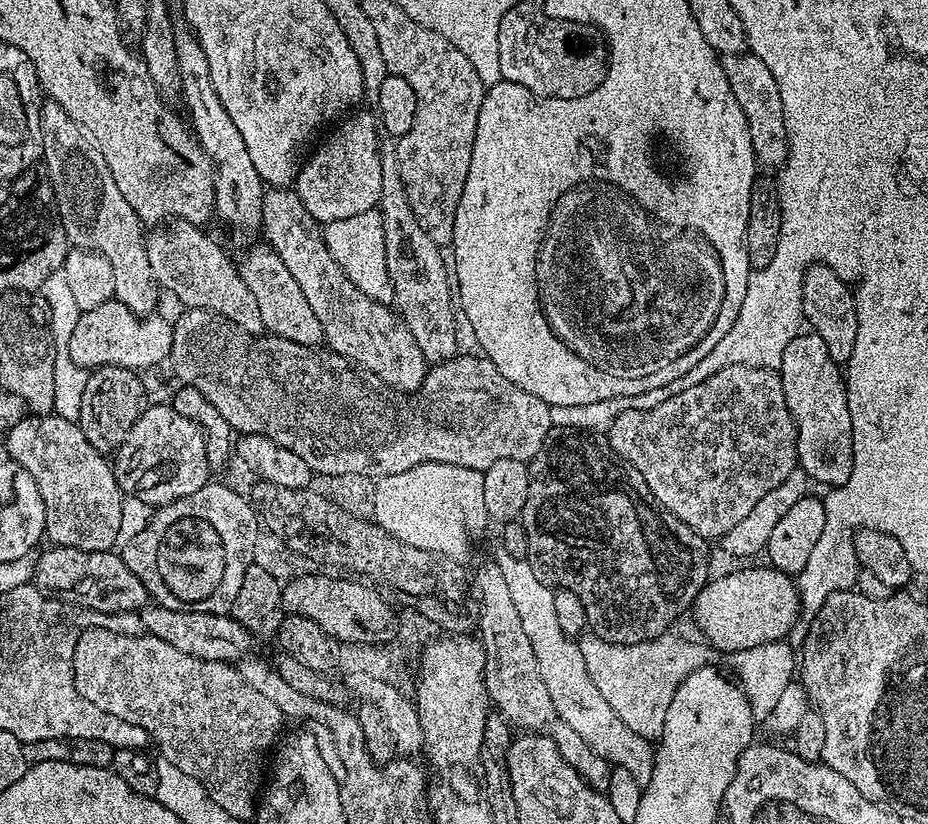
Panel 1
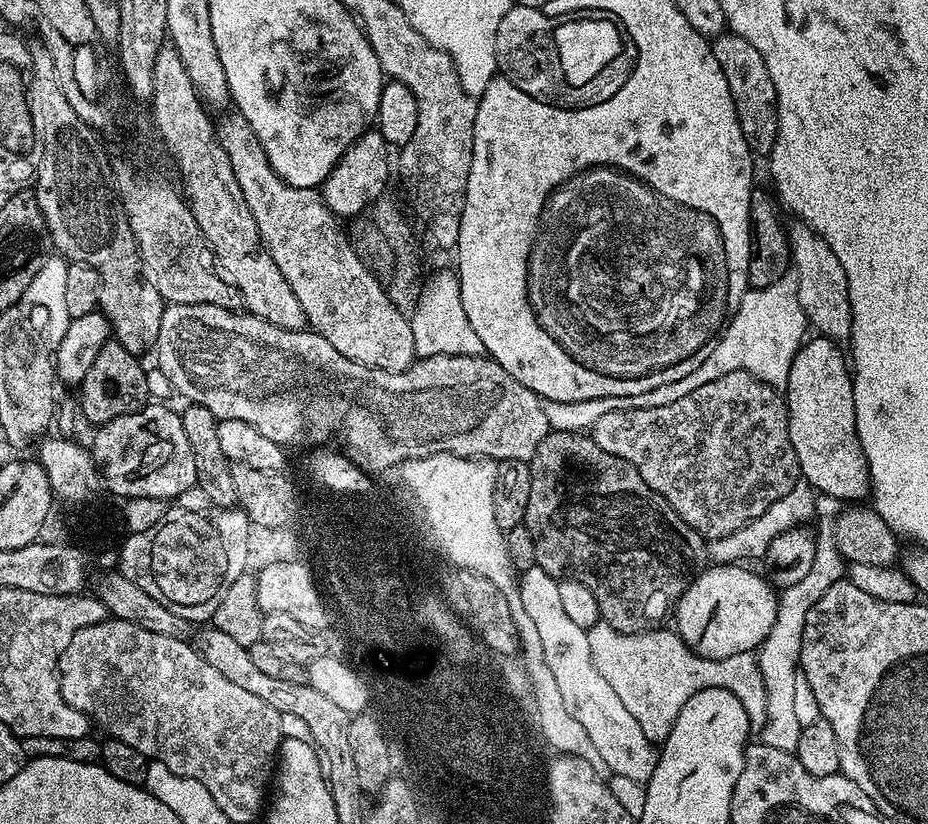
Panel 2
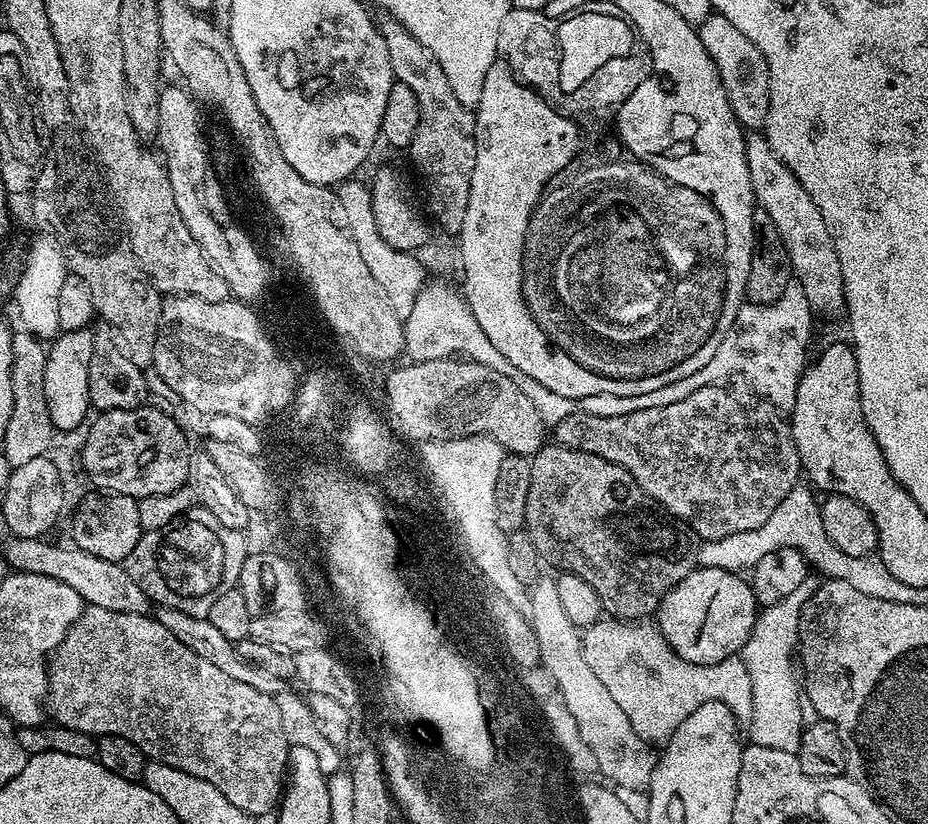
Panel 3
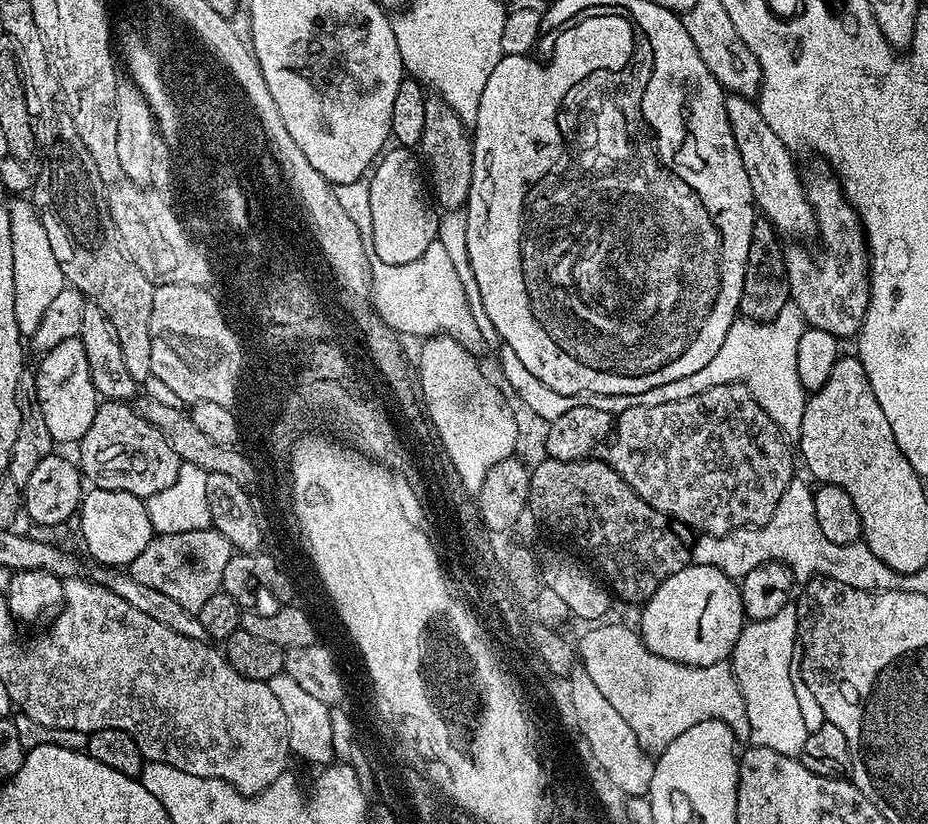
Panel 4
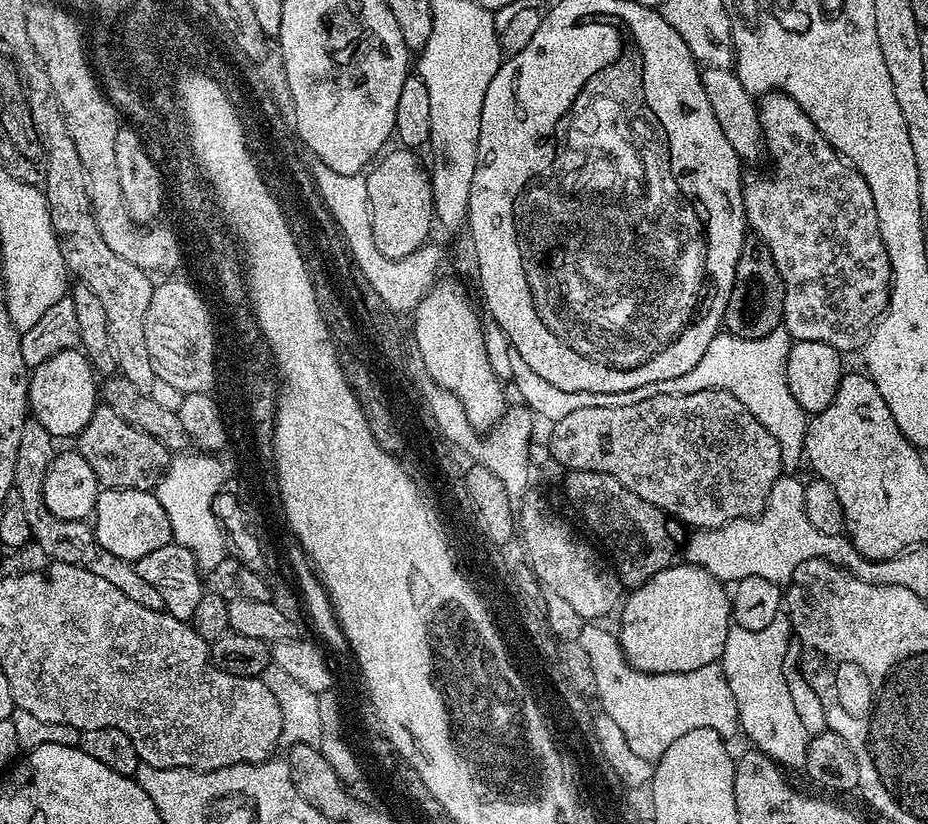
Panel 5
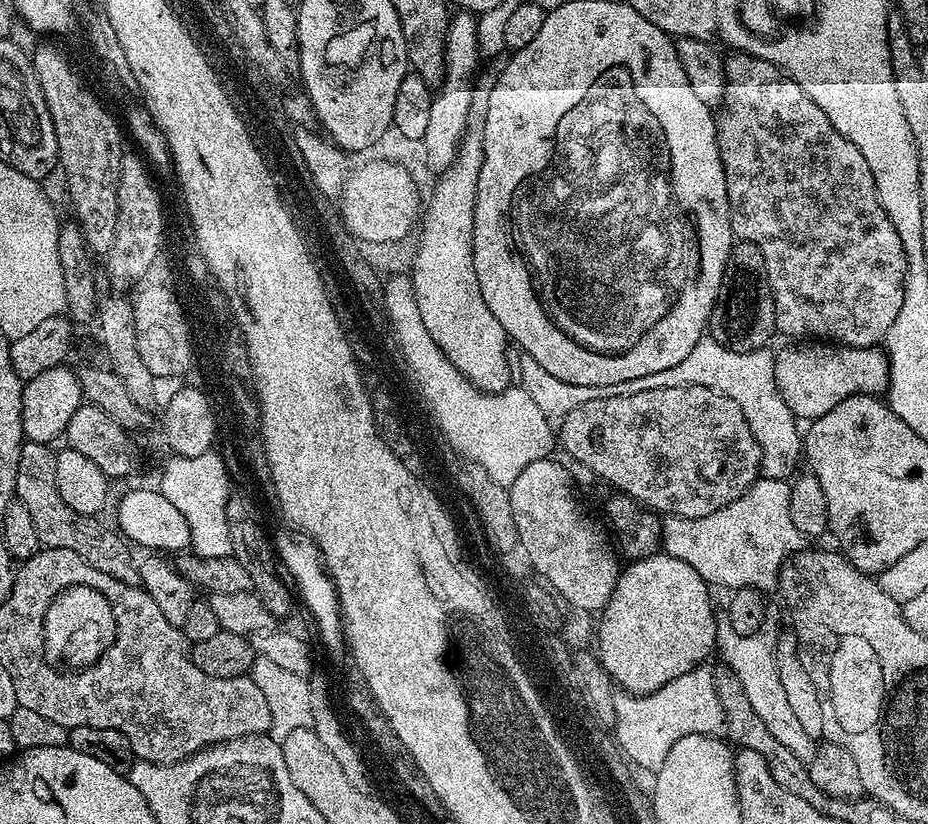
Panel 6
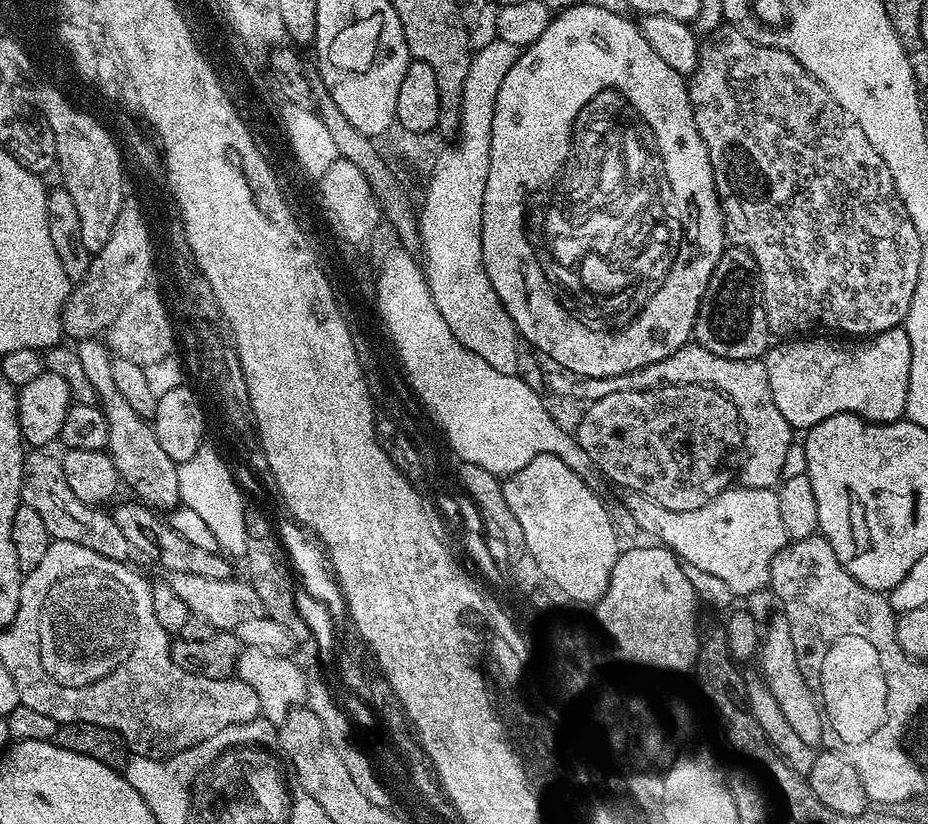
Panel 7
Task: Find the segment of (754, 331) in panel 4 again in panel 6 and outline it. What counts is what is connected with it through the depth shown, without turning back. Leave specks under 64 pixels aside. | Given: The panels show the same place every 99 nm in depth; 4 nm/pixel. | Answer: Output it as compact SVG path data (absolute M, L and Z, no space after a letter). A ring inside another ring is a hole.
M711 338L700 340L682 362L658 370L658 374L646 374L646 378L634 378L630 382L618 382L615 386L620 394L642 390L662 390L670 386L706 386L715 392L726 394L742 410L750 426L750 434L760 447L761 477L770 479L788 478L802 460L802 428L796 416L782 402L778 386L774 382L775 355L768 348L749 352L735 352Z

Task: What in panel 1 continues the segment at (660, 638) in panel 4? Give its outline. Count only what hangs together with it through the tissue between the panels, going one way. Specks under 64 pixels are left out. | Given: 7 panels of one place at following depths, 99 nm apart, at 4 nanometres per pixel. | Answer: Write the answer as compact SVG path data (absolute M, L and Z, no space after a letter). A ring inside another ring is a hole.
M763 566L764 568L740 568L737 572L728 572L725 576L709 579L704 589L696 596L694 613L696 624L705 641L717 653L727 654L738 650L750 650L750 646L762 646L766 642L784 640L791 633L796 621L801 619L800 591L796 589L796 581L779 572L777 568Z

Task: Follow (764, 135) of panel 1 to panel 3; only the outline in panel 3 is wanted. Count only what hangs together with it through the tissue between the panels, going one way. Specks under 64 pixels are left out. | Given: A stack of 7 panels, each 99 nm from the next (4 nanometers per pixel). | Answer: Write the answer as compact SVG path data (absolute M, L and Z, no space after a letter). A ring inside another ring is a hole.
M718 14L708 16L706 22L698 25L698 31L702 46L706 46L706 54L710 54L722 78L730 110L734 110L740 127L745 130L763 129L766 114L770 114L770 74L762 50L758 50L758 46L744 37L727 18Z

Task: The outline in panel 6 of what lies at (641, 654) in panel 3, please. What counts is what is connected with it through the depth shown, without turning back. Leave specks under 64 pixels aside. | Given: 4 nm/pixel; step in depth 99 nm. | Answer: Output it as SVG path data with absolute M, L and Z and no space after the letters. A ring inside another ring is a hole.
M697 666L686 674L666 682L653 692L644 696L635 694L613 695L610 711L615 716L615 735L622 741L623 751L636 764L658 766L664 755L686 734L715 736L724 732L722 702L718 702L718 690L714 690L714 672L708 666Z

